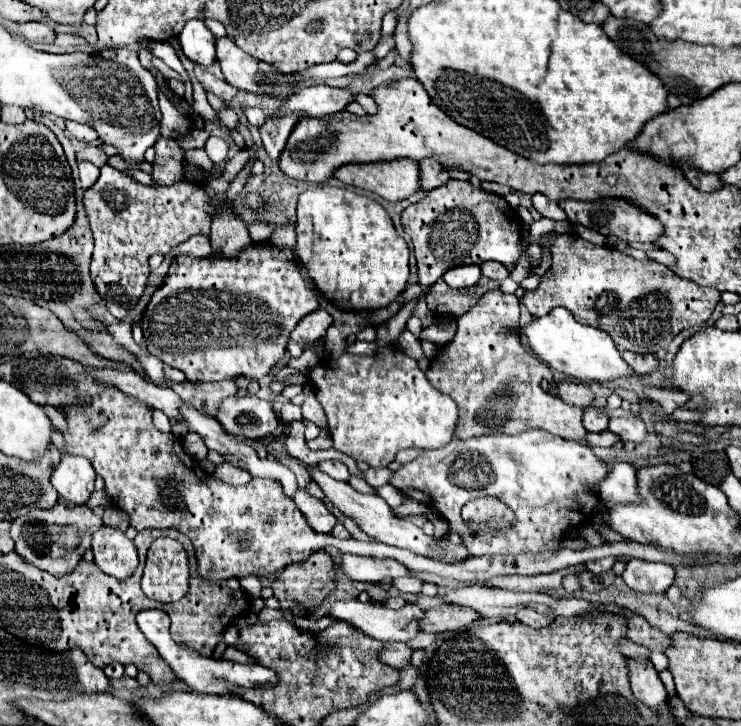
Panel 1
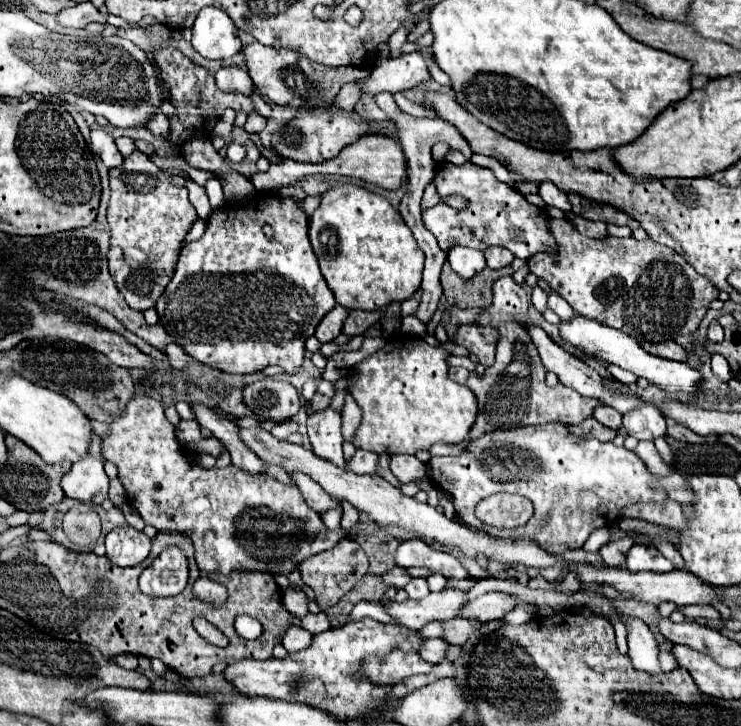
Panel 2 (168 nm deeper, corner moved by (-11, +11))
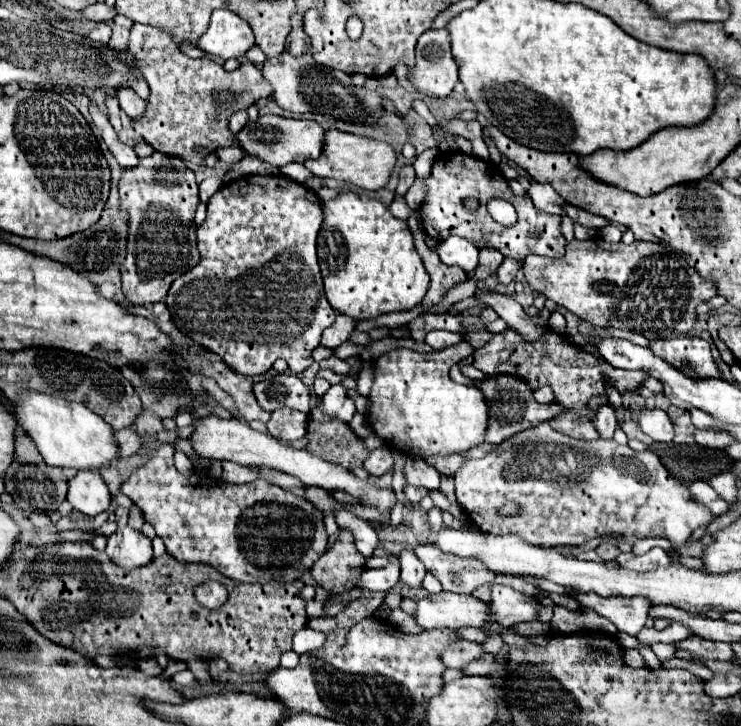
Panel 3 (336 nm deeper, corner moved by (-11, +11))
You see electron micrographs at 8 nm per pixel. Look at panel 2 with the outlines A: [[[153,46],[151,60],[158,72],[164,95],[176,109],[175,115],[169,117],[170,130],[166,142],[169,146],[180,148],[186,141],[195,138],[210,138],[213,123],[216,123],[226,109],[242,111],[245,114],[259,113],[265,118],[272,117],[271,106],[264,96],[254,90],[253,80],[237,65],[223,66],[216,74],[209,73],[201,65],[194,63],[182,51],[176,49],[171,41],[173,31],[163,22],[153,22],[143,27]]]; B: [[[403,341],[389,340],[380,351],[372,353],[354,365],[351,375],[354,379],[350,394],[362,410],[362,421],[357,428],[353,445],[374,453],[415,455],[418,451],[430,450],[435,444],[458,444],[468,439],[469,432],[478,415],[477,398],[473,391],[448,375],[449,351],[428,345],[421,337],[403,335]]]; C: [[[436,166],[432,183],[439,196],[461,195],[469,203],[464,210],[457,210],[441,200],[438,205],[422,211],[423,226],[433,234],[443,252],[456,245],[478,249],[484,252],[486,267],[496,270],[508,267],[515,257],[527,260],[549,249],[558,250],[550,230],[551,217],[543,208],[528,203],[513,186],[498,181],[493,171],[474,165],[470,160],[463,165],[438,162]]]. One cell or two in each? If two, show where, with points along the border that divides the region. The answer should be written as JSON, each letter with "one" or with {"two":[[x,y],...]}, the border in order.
{"A":{"two":[[215,74],[215,83],[223,90],[239,90],[244,93],[254,90]]},"B":"one","C":{"two":[[483,251],[492,245],[503,246],[514,257]]}}

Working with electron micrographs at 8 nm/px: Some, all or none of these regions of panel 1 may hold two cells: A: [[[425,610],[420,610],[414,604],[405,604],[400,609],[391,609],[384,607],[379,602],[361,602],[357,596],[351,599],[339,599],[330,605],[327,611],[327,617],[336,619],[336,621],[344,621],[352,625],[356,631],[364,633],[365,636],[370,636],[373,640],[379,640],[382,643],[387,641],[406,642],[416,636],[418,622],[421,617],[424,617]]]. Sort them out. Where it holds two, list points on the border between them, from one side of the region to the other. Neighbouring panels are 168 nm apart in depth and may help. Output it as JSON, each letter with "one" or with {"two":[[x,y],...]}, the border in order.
{"A":"one"}

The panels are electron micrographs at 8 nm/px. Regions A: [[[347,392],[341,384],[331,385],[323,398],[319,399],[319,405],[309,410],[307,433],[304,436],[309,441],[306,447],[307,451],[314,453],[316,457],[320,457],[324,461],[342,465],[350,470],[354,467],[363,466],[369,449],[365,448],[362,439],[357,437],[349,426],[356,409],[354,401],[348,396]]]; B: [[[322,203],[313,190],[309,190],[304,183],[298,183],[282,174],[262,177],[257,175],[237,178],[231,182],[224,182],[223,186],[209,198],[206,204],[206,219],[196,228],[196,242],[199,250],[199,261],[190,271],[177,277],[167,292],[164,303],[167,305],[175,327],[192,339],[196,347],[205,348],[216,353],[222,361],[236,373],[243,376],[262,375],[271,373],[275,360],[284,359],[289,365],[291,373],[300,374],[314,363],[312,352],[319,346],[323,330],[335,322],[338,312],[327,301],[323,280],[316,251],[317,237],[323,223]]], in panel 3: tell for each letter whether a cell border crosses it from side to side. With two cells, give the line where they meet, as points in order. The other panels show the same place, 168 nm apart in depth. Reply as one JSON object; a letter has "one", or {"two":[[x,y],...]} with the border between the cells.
{"A":{"two":[[319,404],[325,415],[342,420],[348,424]]},"B":"one"}

